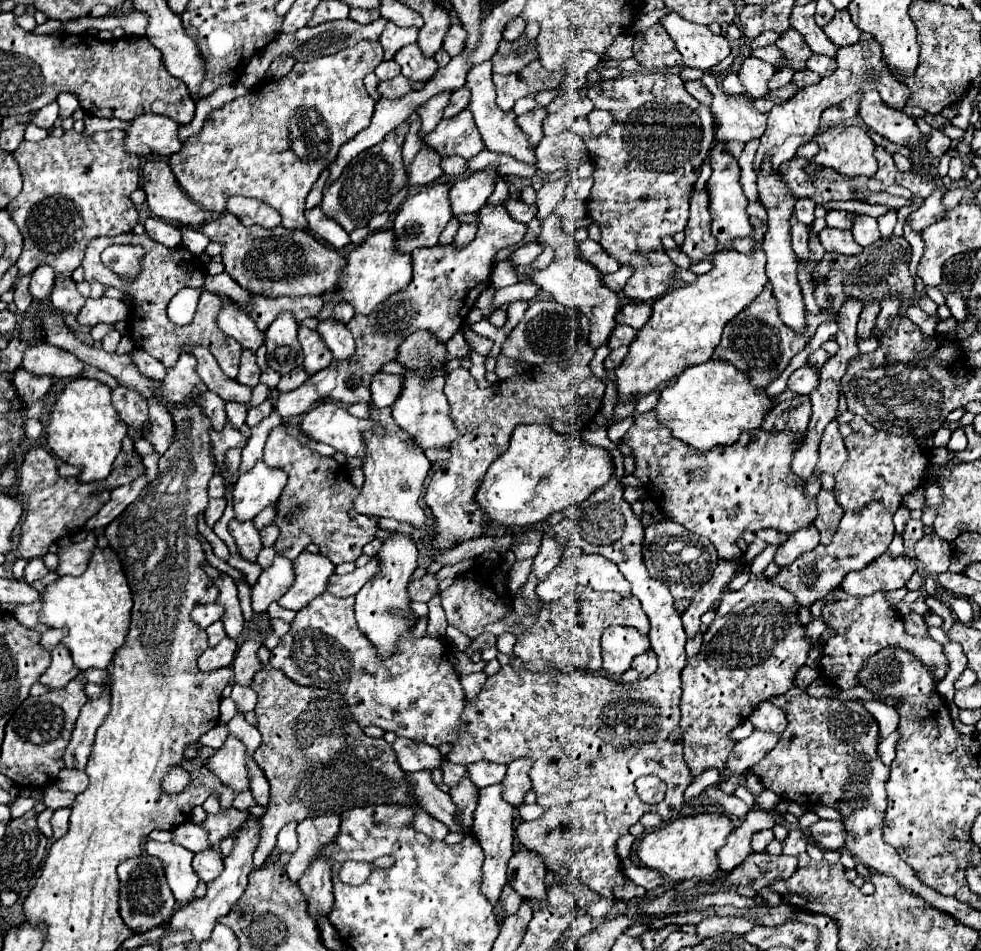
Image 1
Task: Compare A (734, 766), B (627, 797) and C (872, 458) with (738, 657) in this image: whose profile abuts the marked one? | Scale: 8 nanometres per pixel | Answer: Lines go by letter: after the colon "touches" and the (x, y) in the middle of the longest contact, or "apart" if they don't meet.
A: touches (728, 758)
B: touches (679, 724)
C: touches (786, 590)

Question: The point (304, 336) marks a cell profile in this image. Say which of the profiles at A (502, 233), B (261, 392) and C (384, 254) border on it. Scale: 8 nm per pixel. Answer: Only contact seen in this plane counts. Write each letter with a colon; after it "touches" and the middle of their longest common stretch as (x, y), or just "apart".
A: touches (320, 369)
B: apart
C: apart

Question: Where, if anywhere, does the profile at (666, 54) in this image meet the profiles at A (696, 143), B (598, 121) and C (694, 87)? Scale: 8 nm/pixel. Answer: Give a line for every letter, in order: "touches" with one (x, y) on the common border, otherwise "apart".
A: touches (652, 70)
B: apart
C: apart

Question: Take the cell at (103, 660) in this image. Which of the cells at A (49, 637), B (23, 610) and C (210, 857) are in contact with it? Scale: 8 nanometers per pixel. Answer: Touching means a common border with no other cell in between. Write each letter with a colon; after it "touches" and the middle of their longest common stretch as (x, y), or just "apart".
A: touches (60, 628)
B: touches (38, 615)
C: apart

